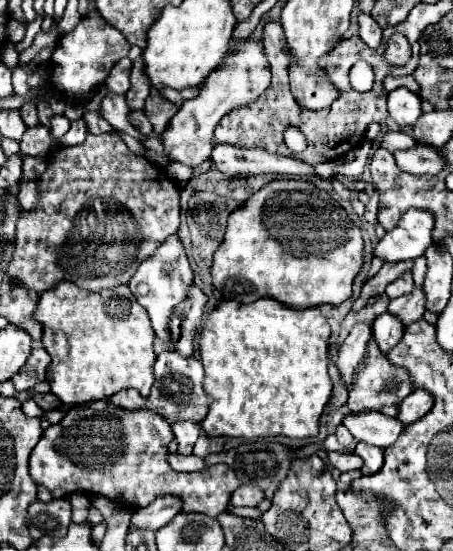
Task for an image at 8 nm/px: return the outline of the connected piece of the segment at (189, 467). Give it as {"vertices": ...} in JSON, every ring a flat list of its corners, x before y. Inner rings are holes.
{"vertices":[[170,454,168,456,168,462,170,466,176,470,176,472,198,472,198,470,204,470,206,468,206,462,204,458,198,458,194,454,190,456,182,456,182,454]]}

